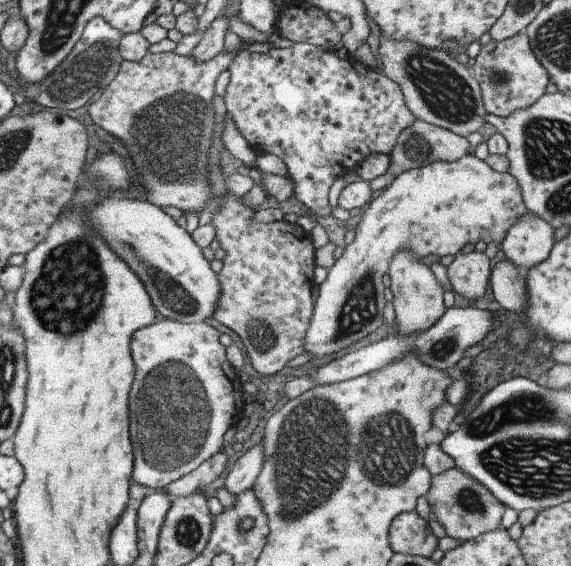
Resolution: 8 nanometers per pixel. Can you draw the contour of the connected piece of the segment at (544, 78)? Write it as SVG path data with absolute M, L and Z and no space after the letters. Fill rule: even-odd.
M521 32L500 42L491 40L481 46L479 53L470 61L472 76L480 89L480 100L486 113L504 118L515 110L533 105L547 87L548 75L531 51L527 36Z

